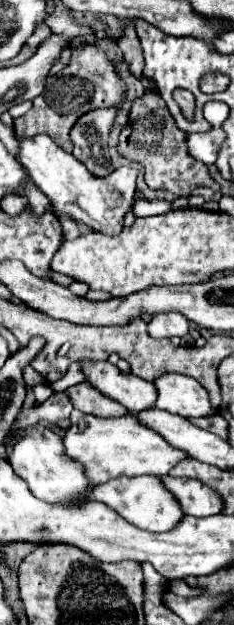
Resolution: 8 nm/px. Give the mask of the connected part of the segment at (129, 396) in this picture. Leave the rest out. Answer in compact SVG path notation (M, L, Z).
M81 360L79 364L85 382L89 382L101 394L107 394L109 398L121 402L129 412L153 408L153 402L157 398L153 382L137 378L135 374L123 374L115 364L107 360Z

